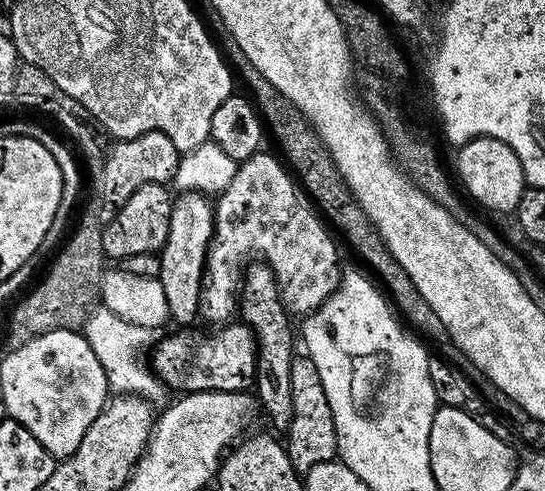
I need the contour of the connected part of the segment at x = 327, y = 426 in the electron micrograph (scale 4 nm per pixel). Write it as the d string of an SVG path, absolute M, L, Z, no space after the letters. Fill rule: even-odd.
M296 358L293 362L293 422L285 433L285 447L296 469L306 470L321 462L335 460L339 454L337 430L333 422L333 410L329 410L329 398L325 398L325 386L321 386L321 374L309 358Z

